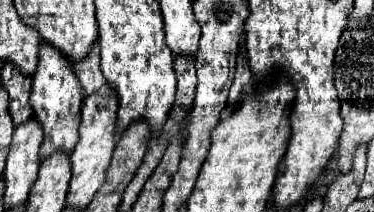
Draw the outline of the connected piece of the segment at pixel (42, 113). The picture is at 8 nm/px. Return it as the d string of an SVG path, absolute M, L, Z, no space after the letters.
M41 44L41 48L39 48L39 66L33 76L29 104L35 112L35 120L39 120L43 134L45 134L43 144L39 148L41 160L45 160L47 156L51 156L55 152L69 152L71 154L77 140L79 140L77 128L81 122L83 96L81 96L79 80L75 80L75 76L73 76L69 60L57 48L53 48L49 44Z

